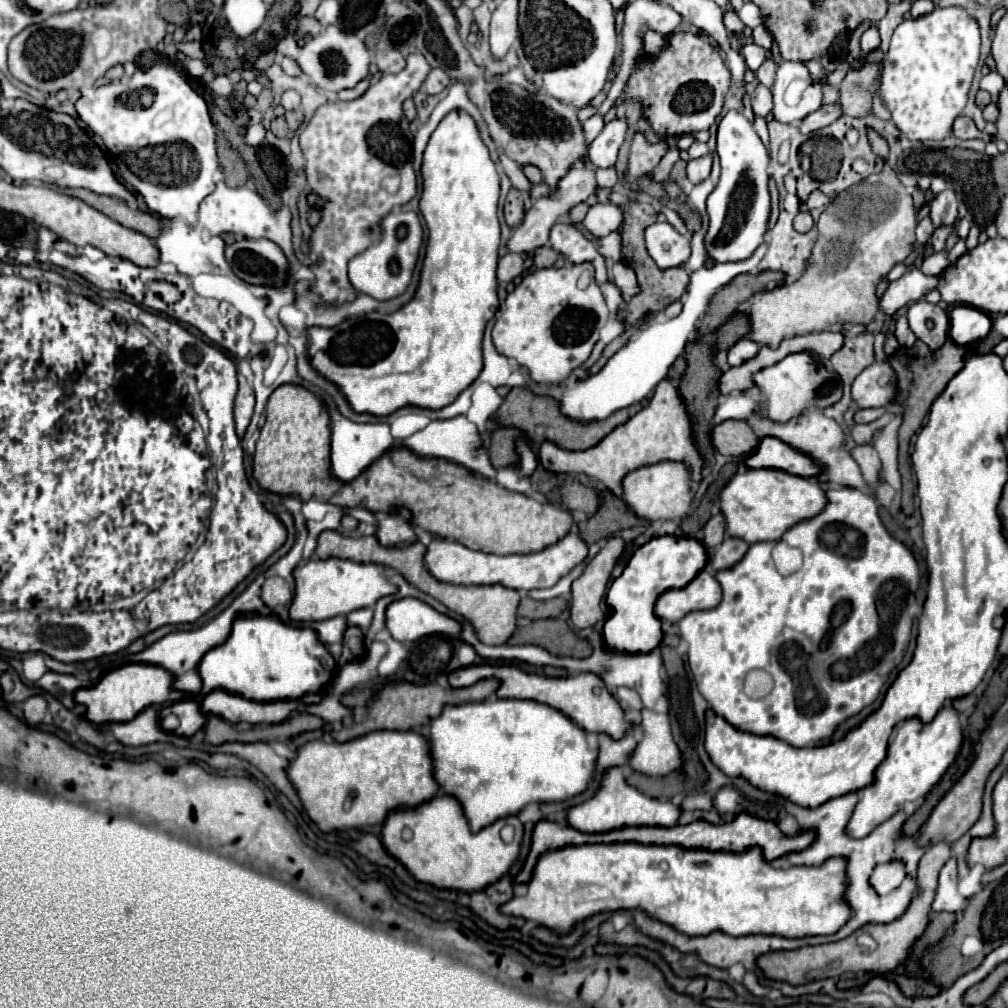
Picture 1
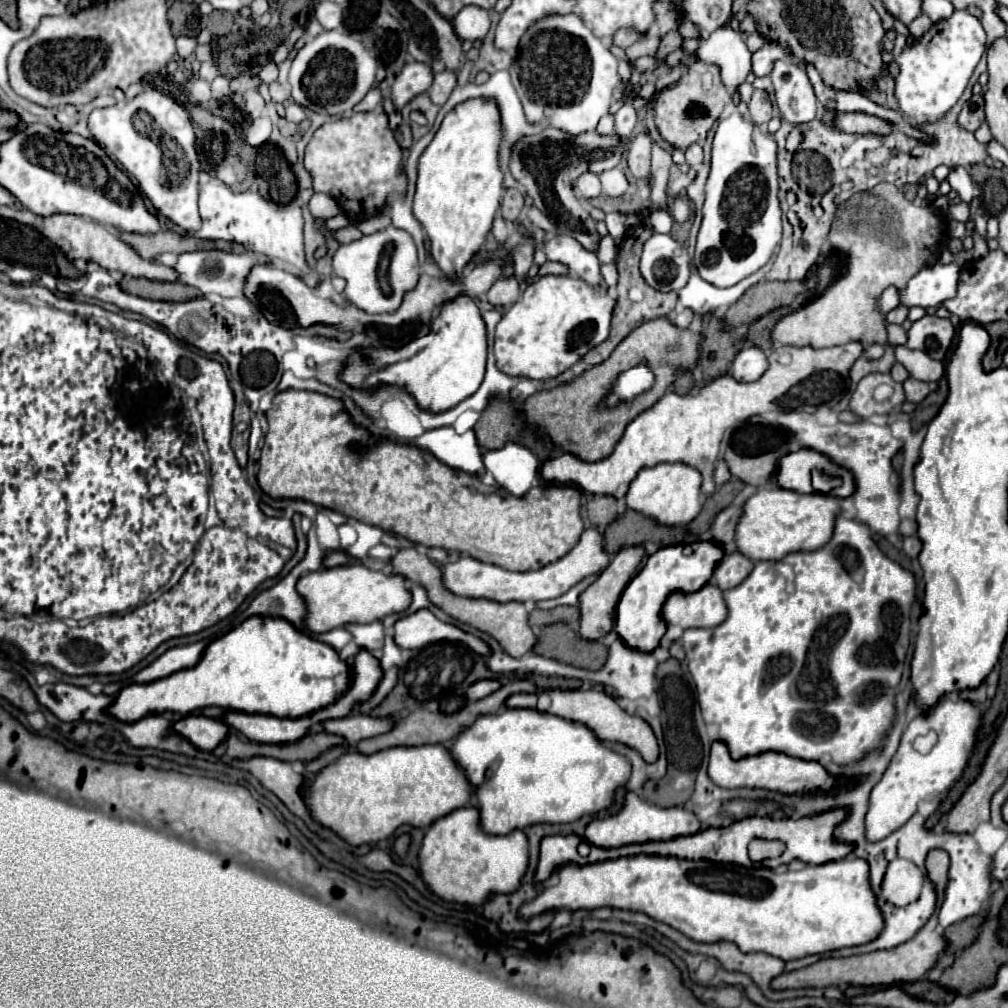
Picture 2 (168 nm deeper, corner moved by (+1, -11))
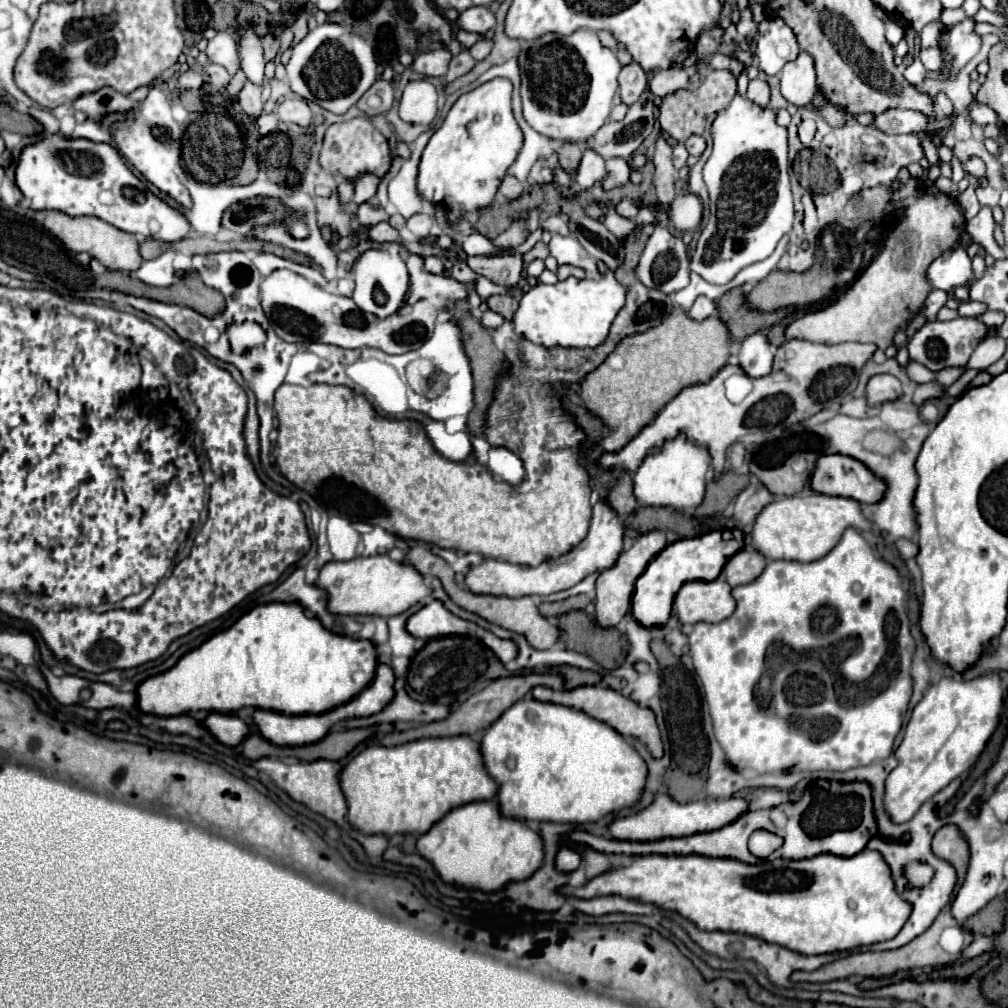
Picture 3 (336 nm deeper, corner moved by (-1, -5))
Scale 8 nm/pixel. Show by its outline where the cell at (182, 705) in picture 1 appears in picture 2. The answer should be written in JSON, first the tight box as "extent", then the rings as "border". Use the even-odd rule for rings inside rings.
{"extent":[174,715,228,751],"border":[[[188,715],[176,721],[174,731],[178,731],[182,737],[186,737],[192,745],[196,745],[202,751],[214,751],[228,735],[226,723],[196,715]]]}

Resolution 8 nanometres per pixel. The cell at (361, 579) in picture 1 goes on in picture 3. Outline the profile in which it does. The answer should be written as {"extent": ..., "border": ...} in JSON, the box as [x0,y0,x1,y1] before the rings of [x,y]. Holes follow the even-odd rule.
{"extent":[316,555,430,617],"border":[[[388,555],[358,557],[352,561],[330,561],[320,569],[316,585],[328,593],[328,611],[340,615],[392,617],[430,595],[430,587],[412,565],[396,563]]]}

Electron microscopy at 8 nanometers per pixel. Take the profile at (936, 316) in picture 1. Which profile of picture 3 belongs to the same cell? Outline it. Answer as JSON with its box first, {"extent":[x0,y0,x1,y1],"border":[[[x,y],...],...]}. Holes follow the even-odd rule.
{"extent":[908,317,988,371],"border":[[[956,317],[952,321],[928,321],[910,339],[908,353],[912,361],[918,361],[932,371],[944,367],[964,367],[976,345],[986,337],[986,333],[988,333],[986,325],[978,323],[972,317]]]}

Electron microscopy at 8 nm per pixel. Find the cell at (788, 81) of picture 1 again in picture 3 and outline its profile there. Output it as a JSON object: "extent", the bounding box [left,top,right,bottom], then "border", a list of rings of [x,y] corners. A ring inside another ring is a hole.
{"extent":[778,51,818,107],"border":[[[802,51],[796,61],[784,65],[778,77],[782,97],[796,107],[808,107],[818,93],[814,61],[806,51]]]}

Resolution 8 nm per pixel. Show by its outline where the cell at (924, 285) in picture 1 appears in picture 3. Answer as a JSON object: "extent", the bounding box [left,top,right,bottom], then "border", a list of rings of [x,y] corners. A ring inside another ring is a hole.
{"extent":[926,247,972,293],"border":[[[954,247],[942,253],[936,261],[932,261],[926,273],[928,283],[934,289],[942,289],[946,293],[958,285],[966,285],[970,277],[972,277],[970,257],[962,247]]]}

